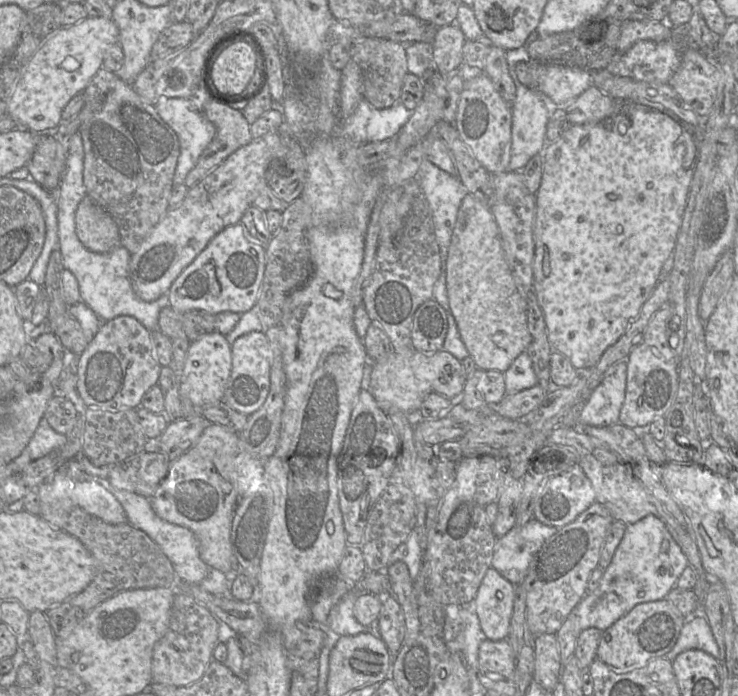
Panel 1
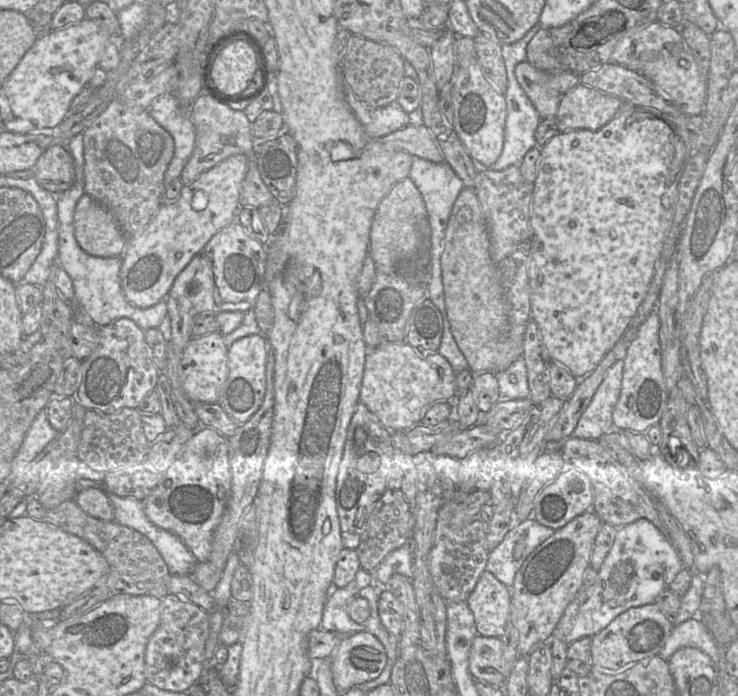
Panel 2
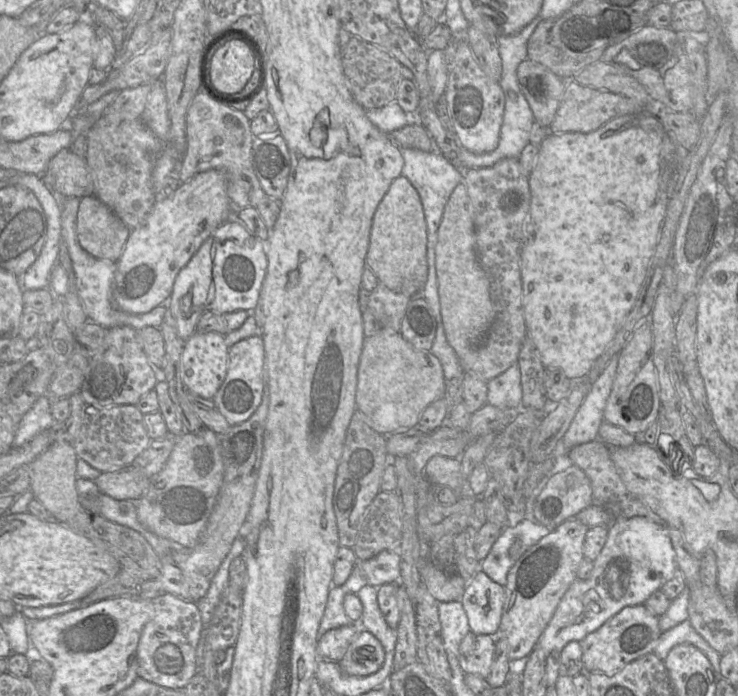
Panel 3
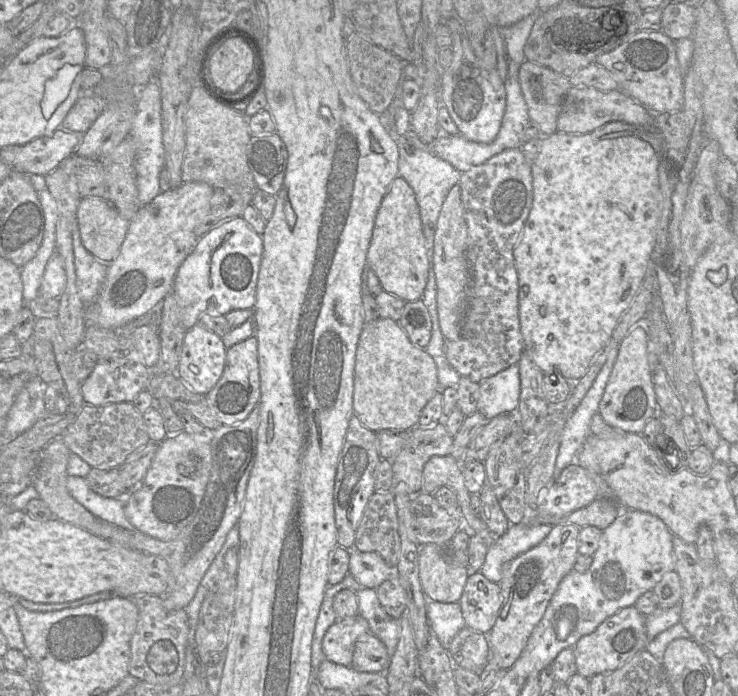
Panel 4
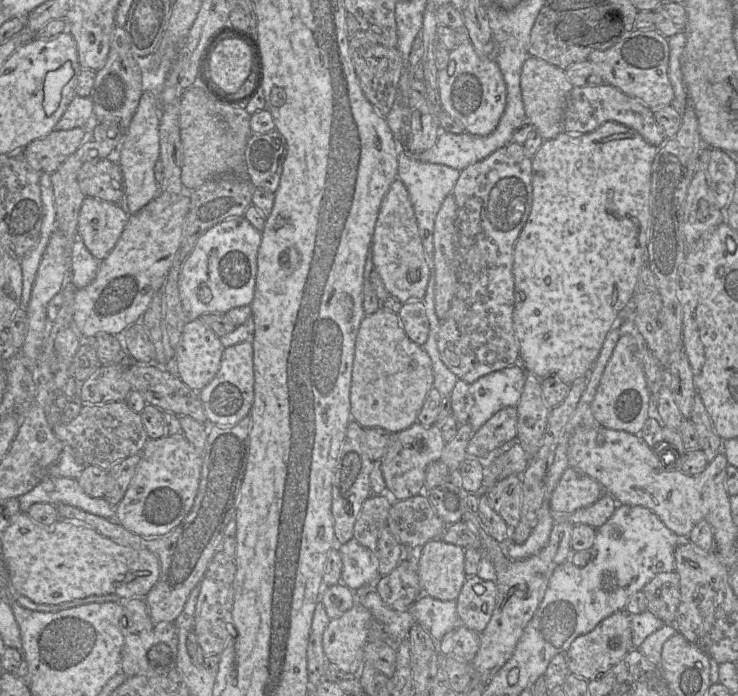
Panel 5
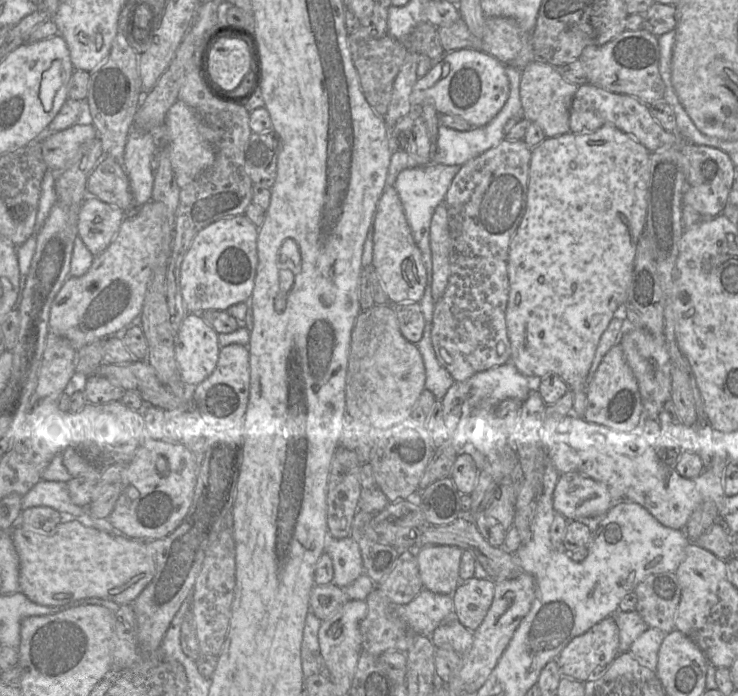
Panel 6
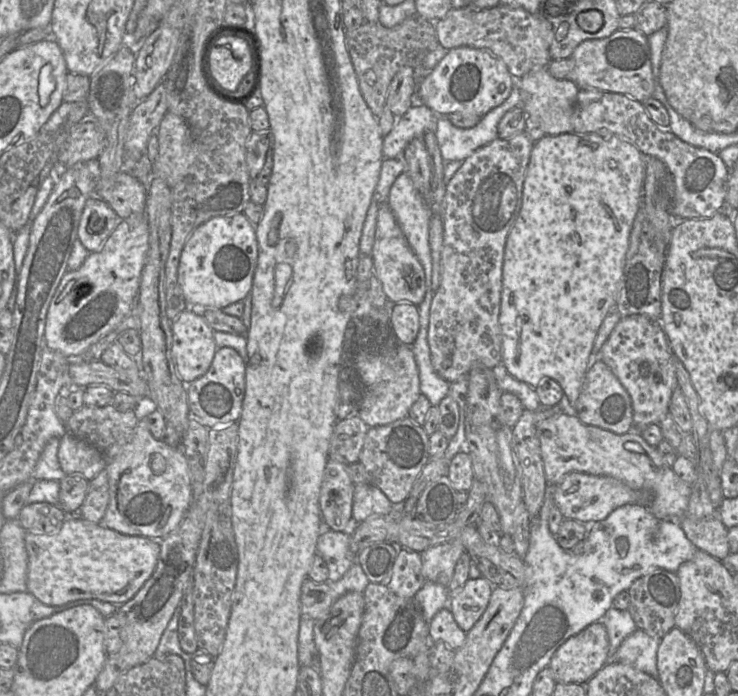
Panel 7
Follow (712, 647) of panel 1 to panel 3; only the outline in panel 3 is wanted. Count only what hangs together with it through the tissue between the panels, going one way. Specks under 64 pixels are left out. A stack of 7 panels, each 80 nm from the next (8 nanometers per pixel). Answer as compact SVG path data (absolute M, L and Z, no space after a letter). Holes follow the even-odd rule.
M685 620L668 631L662 632L653 649L653 654L664 661L674 646L683 643L691 644L702 651L710 661L716 674L720 675L721 655L695 631L689 620Z

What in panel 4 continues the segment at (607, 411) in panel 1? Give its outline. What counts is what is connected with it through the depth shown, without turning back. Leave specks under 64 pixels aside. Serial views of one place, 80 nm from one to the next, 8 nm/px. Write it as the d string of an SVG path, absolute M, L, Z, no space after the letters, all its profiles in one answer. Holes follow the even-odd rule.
M614 347L593 381L591 387L568 418L561 434L560 446L556 458L556 475L573 463L586 438L591 434L590 422L594 414L599 413L599 403L611 374L618 354Z

